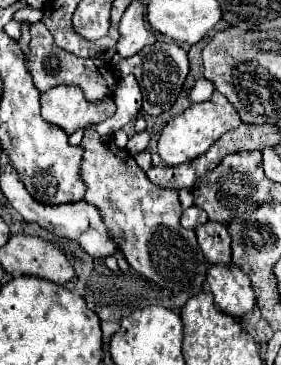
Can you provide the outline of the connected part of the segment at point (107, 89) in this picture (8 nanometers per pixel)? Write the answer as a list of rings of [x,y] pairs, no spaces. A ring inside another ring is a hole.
[[[35,22],[31,24],[31,42],[29,42],[29,56],[27,56],[27,70],[33,78],[33,84],[39,92],[45,92],[57,84],[75,84],[79,86],[87,100],[101,100],[105,96],[113,96],[115,88],[117,88],[117,78],[115,74],[109,70],[109,64],[105,64],[103,60],[95,58],[95,60],[83,60],[79,56],[73,56],[69,52],[59,50],[53,44],[53,38],[49,34],[49,30],[41,24]]]

